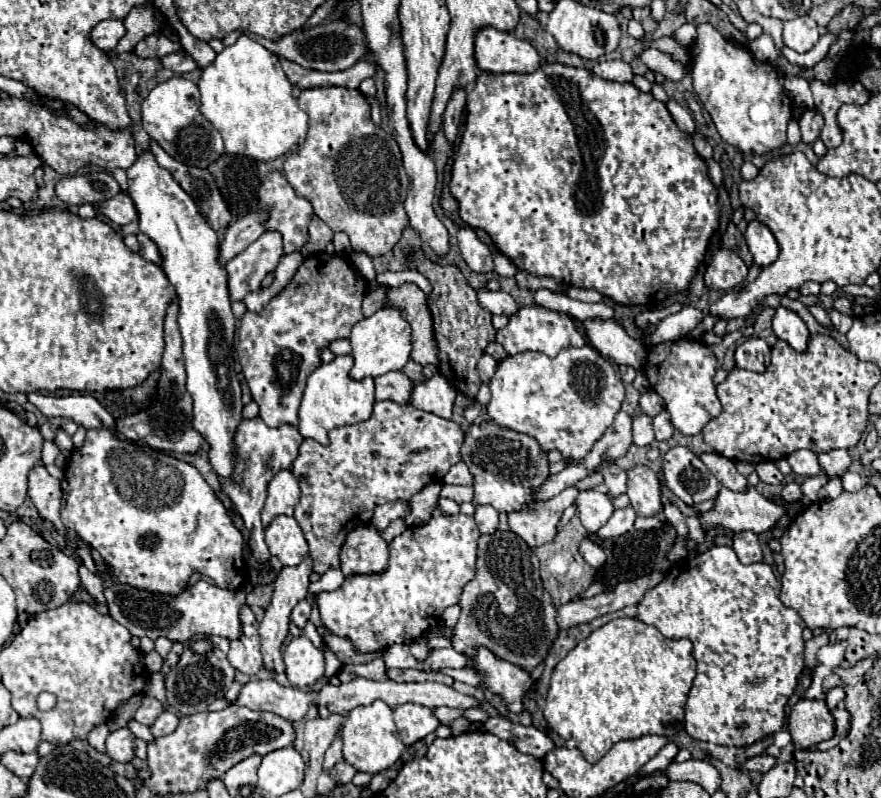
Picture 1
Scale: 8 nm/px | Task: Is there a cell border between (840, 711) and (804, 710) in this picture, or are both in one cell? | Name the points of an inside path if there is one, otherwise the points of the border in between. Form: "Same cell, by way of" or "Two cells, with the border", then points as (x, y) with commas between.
Two cells, with the border (817, 747), (819, 743), (831, 739), (831, 737), (833, 737), (833, 735), (835, 734), (835, 720), (834, 714), (832, 714), (832, 710)

